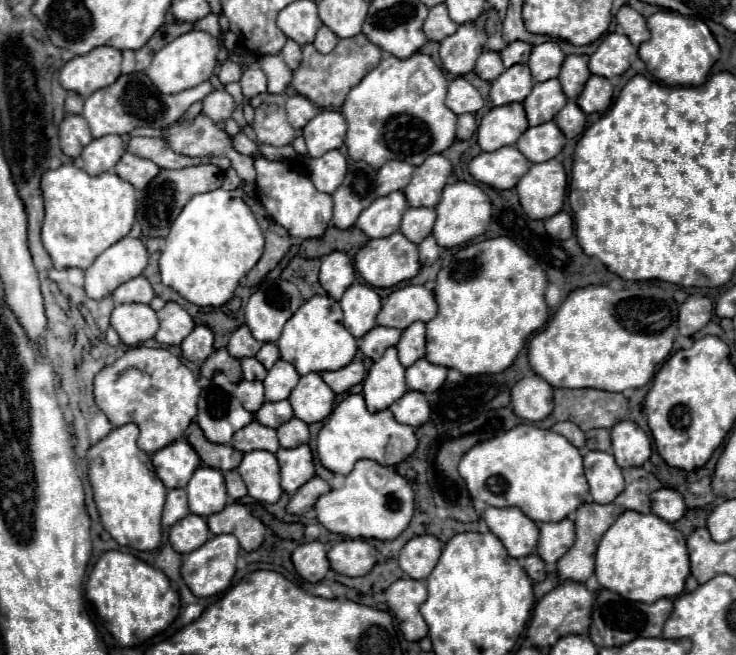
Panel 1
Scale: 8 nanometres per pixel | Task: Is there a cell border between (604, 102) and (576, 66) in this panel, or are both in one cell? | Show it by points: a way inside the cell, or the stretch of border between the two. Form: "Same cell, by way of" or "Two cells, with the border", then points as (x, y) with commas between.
Two cells, with the border (575, 100), (580, 96), (586, 81), (593, 74)

